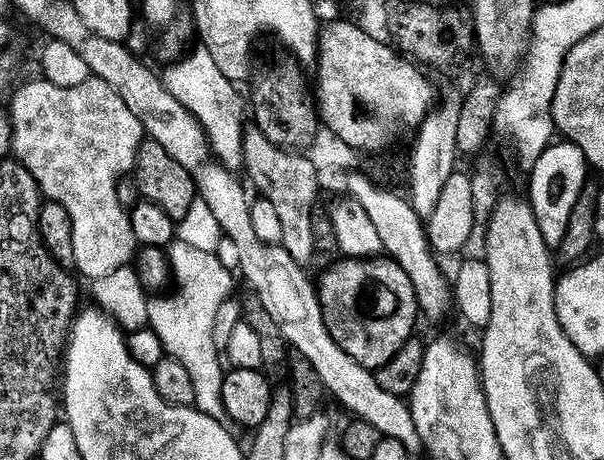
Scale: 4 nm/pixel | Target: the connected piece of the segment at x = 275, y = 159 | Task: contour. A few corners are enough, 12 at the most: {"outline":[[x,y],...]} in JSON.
{"outline":[[254,127],[242,170],[281,221],[280,244],[302,265],[316,258],[313,164]]}

